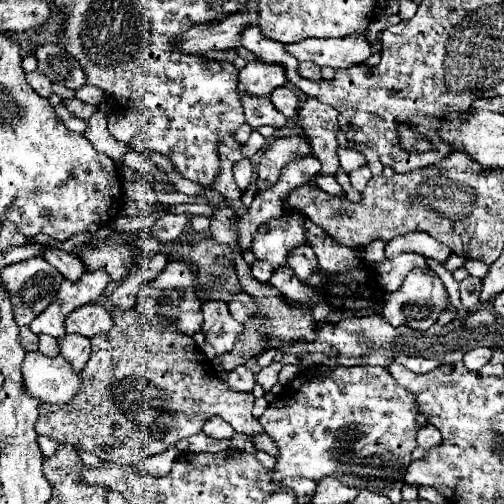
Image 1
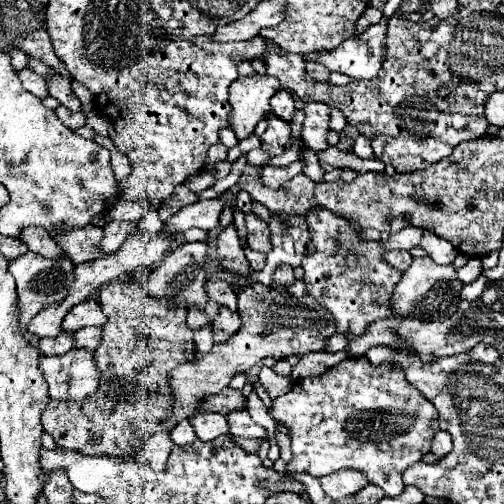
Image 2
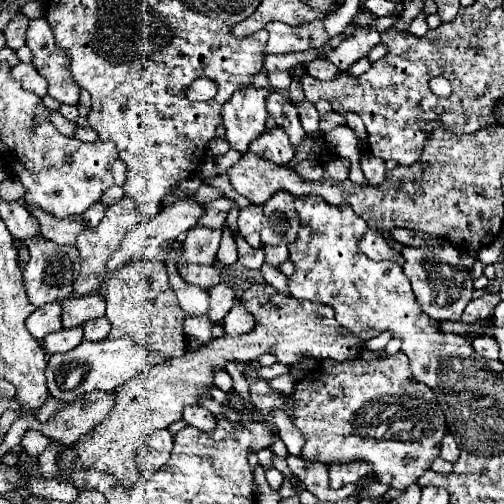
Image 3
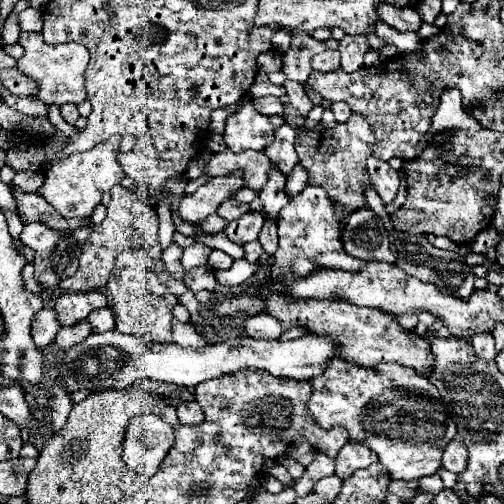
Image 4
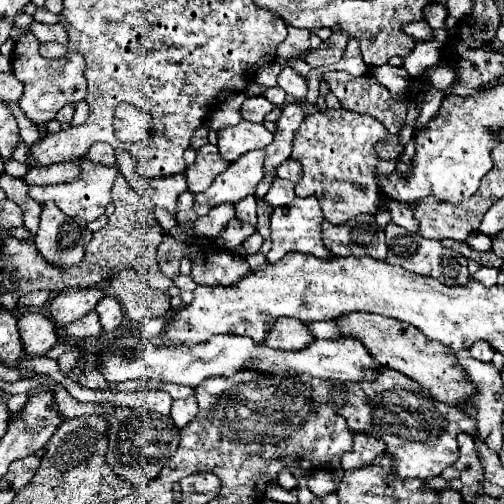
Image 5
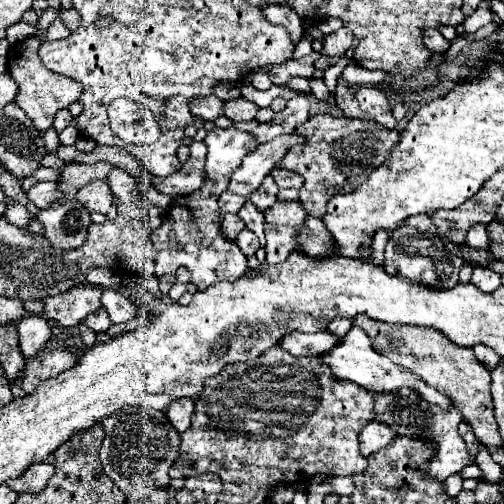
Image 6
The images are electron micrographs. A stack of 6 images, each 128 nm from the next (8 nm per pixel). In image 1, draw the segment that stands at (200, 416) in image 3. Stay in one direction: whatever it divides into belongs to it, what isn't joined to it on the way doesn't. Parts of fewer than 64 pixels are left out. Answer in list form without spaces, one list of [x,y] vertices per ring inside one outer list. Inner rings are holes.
[[[214,416],[212,420],[208,420],[204,424],[202,432],[208,434],[210,438],[214,438],[214,440],[232,440],[234,434],[236,434],[236,430],[228,422],[224,422],[220,416]]]

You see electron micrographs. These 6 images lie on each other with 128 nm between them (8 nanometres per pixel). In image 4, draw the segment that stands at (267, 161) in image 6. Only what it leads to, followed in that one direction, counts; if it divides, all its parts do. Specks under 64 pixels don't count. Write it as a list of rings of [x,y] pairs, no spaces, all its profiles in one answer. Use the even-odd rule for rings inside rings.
[[[232,174],[228,178],[212,178],[208,184],[200,186],[194,194],[182,196],[178,206],[178,216],[184,222],[206,220],[216,208],[230,196],[230,192],[242,188],[242,174]]]

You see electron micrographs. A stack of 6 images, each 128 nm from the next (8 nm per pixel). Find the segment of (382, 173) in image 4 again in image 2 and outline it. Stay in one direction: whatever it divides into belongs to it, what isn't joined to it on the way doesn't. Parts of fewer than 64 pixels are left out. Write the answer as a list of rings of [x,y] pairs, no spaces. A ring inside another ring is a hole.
[[[330,146],[330,148],[326,148],[324,152],[318,154],[318,164],[326,172],[330,172],[334,168],[350,168],[350,170],[356,170],[356,172],[384,172],[384,164],[380,160],[376,160],[376,158],[362,160],[356,154],[338,150],[334,146]]]

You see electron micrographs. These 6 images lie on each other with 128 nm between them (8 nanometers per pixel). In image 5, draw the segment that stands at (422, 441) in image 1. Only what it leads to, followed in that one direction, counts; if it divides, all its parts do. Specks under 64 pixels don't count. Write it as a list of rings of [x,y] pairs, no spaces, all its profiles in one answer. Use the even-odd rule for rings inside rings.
[[[466,432],[458,434],[458,446],[460,446],[460,458],[456,464],[452,464],[454,470],[460,472],[460,480],[464,484],[462,496],[466,502],[474,502],[482,492],[482,480],[484,472],[478,464],[476,458],[476,448],[474,448],[474,438]]]

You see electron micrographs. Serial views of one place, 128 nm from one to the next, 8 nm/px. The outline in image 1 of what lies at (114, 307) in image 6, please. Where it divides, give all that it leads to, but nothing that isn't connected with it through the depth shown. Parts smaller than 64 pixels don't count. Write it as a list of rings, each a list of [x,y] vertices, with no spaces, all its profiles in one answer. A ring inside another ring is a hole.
[[[66,334],[58,338],[58,344],[60,344],[60,356],[70,360],[74,372],[80,372],[90,356],[90,340],[78,334]]]

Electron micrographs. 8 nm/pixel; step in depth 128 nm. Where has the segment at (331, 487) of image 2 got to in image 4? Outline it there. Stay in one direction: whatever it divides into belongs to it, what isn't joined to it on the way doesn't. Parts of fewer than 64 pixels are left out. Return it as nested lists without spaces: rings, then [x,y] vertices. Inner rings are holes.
[[[348,442],[340,448],[338,456],[336,456],[336,476],[340,480],[346,480],[348,476],[352,476],[352,472],[360,470],[360,468],[368,468],[370,464],[376,462],[376,454],[366,448],[364,444],[358,442]]]

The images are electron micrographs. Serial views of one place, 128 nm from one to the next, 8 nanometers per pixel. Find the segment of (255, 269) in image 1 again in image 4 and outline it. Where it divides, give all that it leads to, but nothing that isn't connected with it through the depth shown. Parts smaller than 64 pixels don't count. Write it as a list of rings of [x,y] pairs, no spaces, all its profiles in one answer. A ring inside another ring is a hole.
[[[256,240],[256,242],[248,242],[248,244],[244,244],[244,258],[246,258],[248,262],[254,262],[254,264],[256,264],[262,252],[264,252],[264,250],[262,250],[262,246],[260,246],[258,240]]]

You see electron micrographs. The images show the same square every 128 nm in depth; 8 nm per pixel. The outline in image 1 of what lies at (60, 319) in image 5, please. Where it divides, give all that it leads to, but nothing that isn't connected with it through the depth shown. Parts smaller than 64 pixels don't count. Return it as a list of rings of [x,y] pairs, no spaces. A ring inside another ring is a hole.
[[[88,304],[82,308],[76,308],[66,318],[66,332],[68,334],[82,334],[86,338],[94,338],[98,334],[104,334],[112,328],[112,314],[100,306],[100,304]]]

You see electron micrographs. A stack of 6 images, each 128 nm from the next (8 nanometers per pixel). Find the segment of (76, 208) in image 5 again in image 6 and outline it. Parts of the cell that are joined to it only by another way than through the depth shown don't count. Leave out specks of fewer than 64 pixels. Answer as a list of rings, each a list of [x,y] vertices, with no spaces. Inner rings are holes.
[[[94,180],[86,186],[82,186],[76,192],[76,200],[88,210],[88,212],[102,212],[106,214],[112,206],[112,194],[108,180]],[[38,182],[28,190],[30,202],[34,202],[38,208],[48,208],[54,200],[64,198],[66,194],[58,188],[58,182]]]

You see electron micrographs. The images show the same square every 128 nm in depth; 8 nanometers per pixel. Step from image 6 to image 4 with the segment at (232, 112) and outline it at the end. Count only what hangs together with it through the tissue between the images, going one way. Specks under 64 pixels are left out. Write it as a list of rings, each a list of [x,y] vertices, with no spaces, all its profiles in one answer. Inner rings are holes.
[[[264,96],[264,98],[254,98],[254,104],[256,104],[256,110],[266,114],[266,116],[272,116],[272,114],[278,114],[278,116],[284,116],[284,104],[274,98],[274,96]]]

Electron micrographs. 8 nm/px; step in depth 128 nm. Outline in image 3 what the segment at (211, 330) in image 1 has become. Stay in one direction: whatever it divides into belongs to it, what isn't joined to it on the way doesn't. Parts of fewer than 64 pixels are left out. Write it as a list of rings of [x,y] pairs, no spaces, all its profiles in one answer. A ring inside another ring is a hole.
[[[236,304],[220,322],[220,326],[224,328],[226,336],[234,336],[234,334],[244,334],[250,332],[254,328],[254,318],[252,314],[248,314],[240,304]]]

